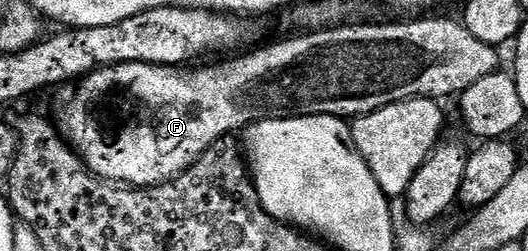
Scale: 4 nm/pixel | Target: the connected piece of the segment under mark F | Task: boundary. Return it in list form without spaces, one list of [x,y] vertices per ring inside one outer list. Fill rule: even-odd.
[[[420,16],[415,20],[392,20],[396,22],[388,22],[385,26],[352,26],[356,24],[345,24],[338,26],[330,30],[317,30],[315,32],[304,32],[299,36],[300,38],[288,38],[285,42],[276,42],[273,46],[264,46],[261,50],[256,50],[253,54],[248,54],[245,58],[236,58],[233,62],[224,62],[221,66],[204,66],[201,70],[192,70],[196,68],[181,68],[179,66],[155,66],[154,64],[142,64],[141,62],[135,62],[134,64],[118,64],[117,66],[101,66],[98,70],[93,70],[91,73],[84,75],[79,79],[78,85],[80,87],[76,90],[76,95],[68,102],[68,107],[61,112],[61,122],[58,122],[58,129],[65,139],[70,143],[73,150],[80,155],[84,165],[96,175],[97,178],[103,178],[105,182],[111,182],[113,184],[123,184],[129,188],[143,188],[145,186],[161,186],[164,182],[170,182],[172,179],[177,178],[178,175],[188,170],[198,159],[209,150],[213,144],[218,141],[219,138],[229,137],[233,132],[243,131],[246,126],[255,126],[258,122],[265,122],[266,120],[274,120],[275,118],[309,118],[315,114],[331,114],[337,118],[343,118],[345,120],[355,119],[362,114],[369,114],[375,110],[380,110],[384,106],[389,106],[395,102],[404,102],[407,98],[431,98],[433,100],[445,100],[453,94],[453,96],[459,96],[464,93],[466,88],[470,88],[470,84],[478,84],[478,80],[482,80],[482,76],[490,76],[497,73],[501,69],[500,58],[498,55],[497,47],[486,44],[482,40],[478,40],[478,36],[470,36],[470,32],[465,28],[463,21],[456,20],[451,22],[448,18],[432,18],[436,16]]]

